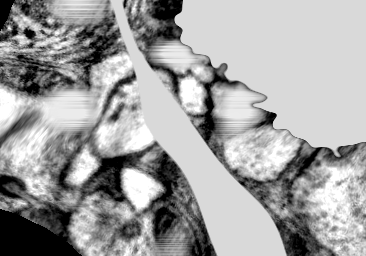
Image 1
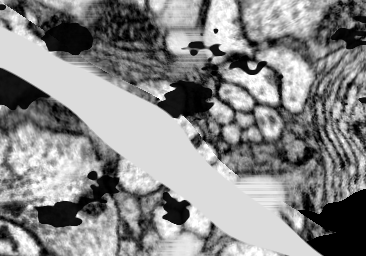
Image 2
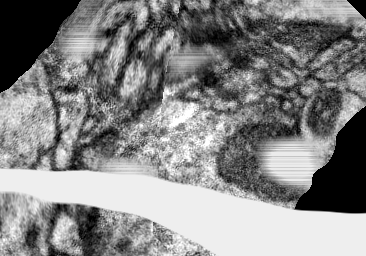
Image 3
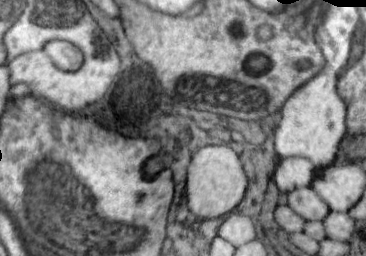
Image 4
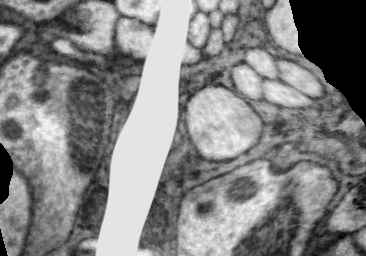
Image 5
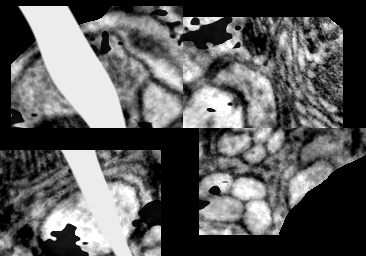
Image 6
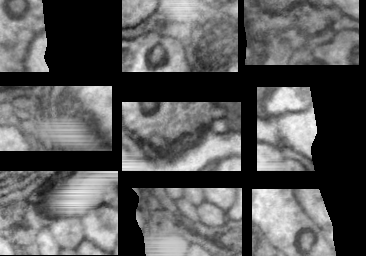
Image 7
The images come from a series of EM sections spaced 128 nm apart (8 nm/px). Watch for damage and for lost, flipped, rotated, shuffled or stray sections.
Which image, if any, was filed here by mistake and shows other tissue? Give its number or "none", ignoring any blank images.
3

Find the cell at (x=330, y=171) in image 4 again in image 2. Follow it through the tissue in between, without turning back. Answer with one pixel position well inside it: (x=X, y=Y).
(x=259, y=81)

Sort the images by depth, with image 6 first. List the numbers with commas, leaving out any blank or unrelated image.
6, 1, 2, 7, 5, 4

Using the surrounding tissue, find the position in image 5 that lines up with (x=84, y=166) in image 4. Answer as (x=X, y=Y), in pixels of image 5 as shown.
(x=221, y=250)

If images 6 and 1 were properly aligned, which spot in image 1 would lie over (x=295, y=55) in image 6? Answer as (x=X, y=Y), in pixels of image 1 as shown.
(x=52, y=52)

